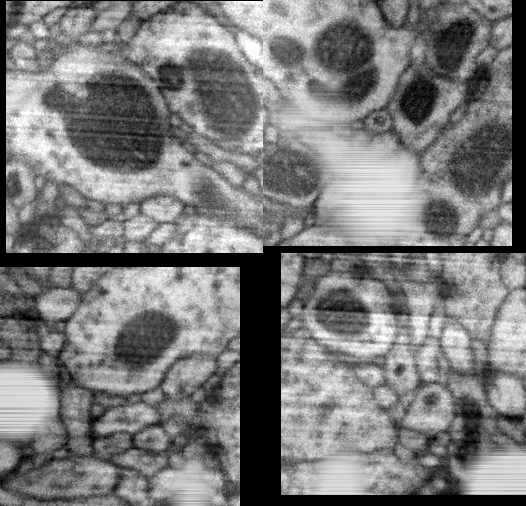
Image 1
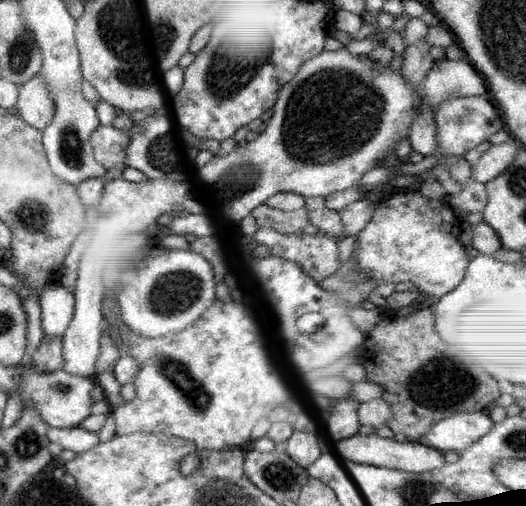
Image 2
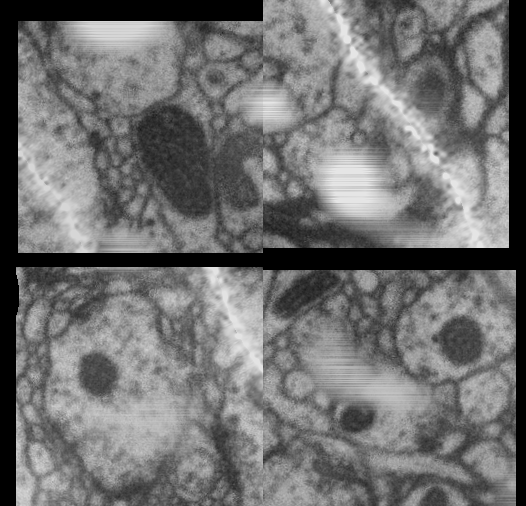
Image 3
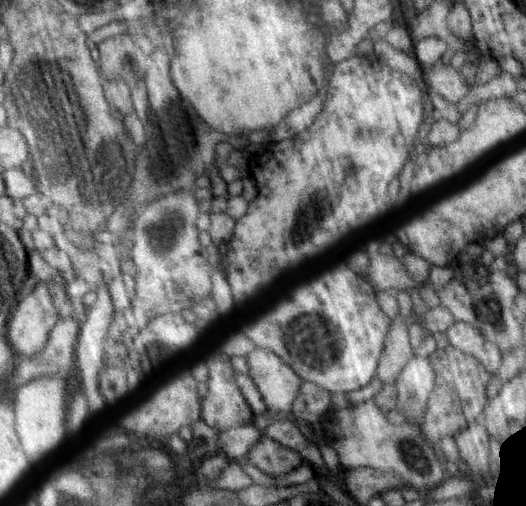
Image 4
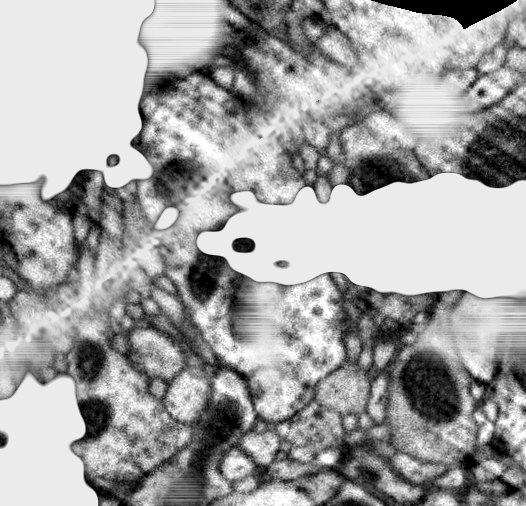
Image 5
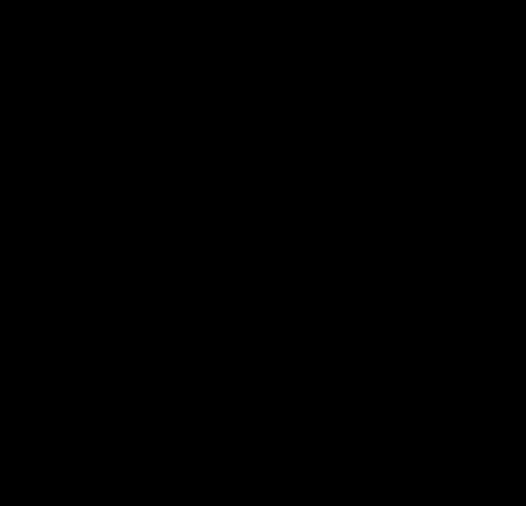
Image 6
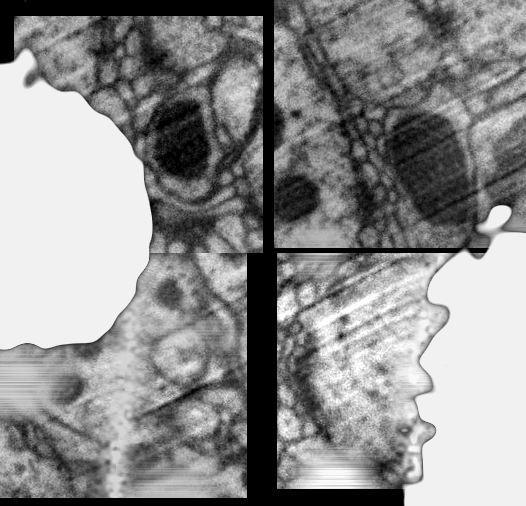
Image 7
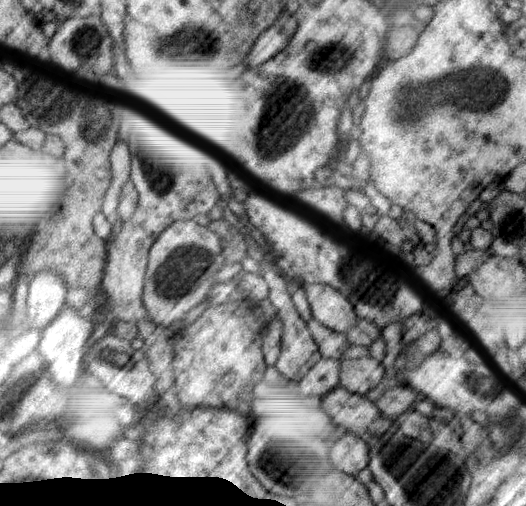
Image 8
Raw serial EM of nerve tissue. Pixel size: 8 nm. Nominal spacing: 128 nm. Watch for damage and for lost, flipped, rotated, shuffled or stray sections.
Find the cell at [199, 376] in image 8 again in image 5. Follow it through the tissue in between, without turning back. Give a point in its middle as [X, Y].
[315, 425]

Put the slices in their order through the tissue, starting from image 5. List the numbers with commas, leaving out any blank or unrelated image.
5, 7, 3, 4, 8, 1, 2

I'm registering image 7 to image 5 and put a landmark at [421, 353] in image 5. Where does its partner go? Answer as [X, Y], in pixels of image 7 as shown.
[179, 99]

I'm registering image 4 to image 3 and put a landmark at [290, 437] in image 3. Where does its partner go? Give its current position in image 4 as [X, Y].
[470, 474]

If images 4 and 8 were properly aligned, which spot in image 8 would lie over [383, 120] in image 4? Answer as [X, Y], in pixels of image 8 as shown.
[333, 44]

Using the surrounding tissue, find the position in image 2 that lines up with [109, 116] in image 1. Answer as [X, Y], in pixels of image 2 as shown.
[334, 106]

